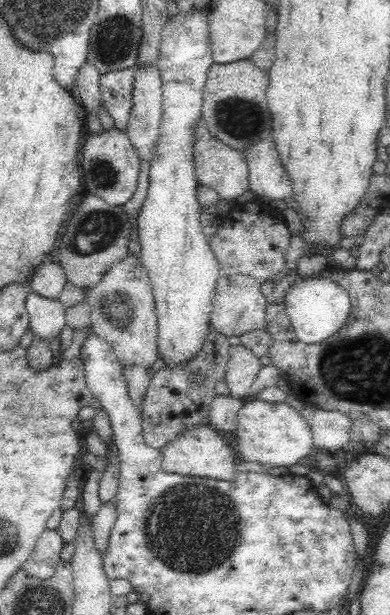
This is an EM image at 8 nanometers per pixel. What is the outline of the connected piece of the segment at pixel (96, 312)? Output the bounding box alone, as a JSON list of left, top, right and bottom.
[88,256,159,371]

